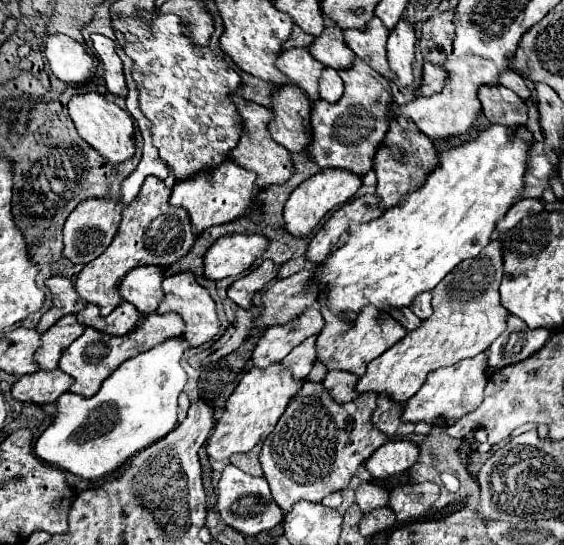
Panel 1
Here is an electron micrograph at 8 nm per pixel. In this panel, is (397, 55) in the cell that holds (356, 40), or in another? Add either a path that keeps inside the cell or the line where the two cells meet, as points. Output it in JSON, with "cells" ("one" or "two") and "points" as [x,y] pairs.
{"cells":"two","points":[[389,82],[395,79],[395,73],[391,72],[390,66],[388,65],[388,60],[386,59],[386,41],[388,40],[390,30]]}

